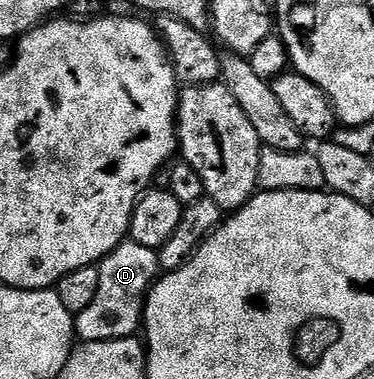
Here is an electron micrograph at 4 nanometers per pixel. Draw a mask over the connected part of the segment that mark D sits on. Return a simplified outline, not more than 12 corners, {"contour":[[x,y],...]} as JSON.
{"contour":[[124,240],[99,262],[82,341],[135,336],[161,272],[157,250]]}

